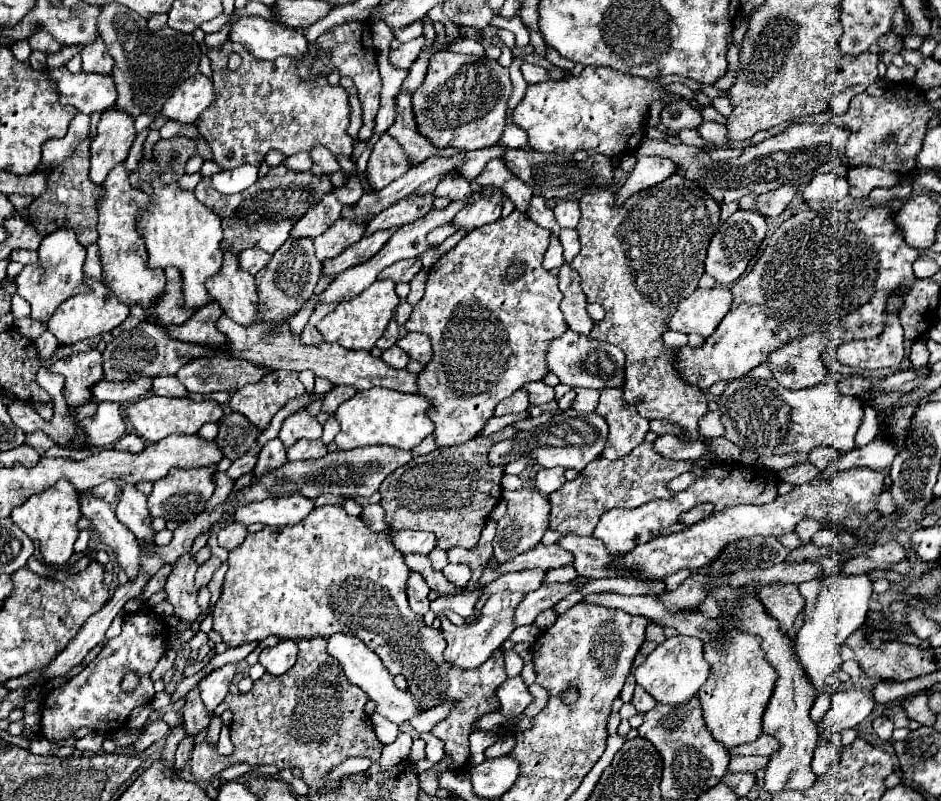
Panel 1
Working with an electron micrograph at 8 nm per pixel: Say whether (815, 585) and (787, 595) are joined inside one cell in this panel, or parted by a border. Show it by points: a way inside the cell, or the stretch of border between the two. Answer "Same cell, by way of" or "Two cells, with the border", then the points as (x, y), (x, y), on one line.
Two cells, with the border (798, 586), (799, 591), (801, 592), (805, 600), (805, 605), (802, 613)

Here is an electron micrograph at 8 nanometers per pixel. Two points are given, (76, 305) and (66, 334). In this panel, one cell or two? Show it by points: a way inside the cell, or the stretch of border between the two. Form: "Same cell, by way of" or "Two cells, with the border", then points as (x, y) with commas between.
Same cell, by way of (75, 319)

